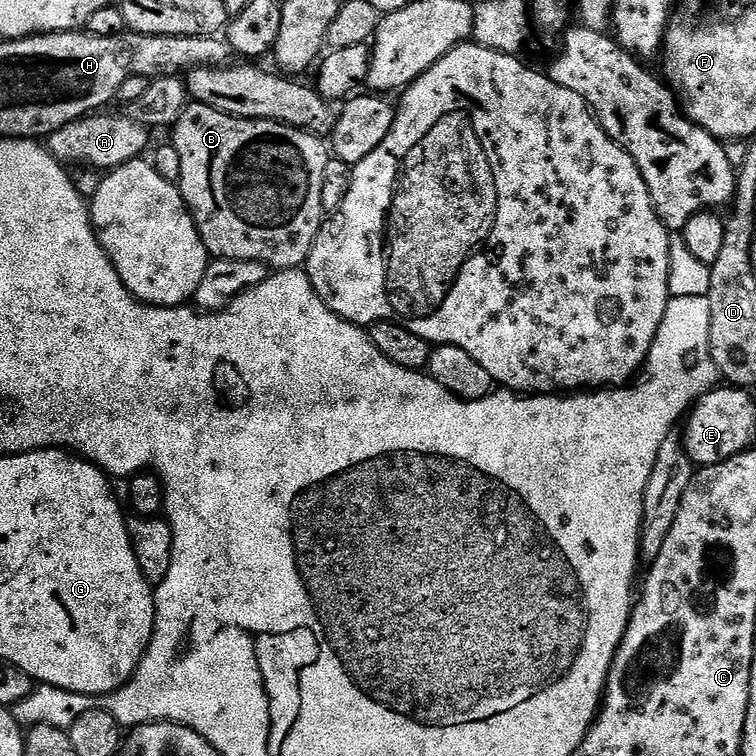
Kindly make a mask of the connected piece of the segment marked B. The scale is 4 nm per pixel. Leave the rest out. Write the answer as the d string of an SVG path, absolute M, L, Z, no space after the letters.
M195 102L189 103L184 113L176 119L175 124L171 125L171 132L170 145L178 152L181 162L178 187L184 199L184 205L188 207L188 213L196 224L196 229L206 246L209 257L217 260L253 260L254 262L262 262L269 270L296 270L307 265L310 250L314 246L320 233L320 227L324 225L326 219L326 213L322 206L322 174L326 171L330 148L325 141L324 144L320 141L323 139L319 135L303 132L288 124L279 124L273 120L243 120L240 116L231 116L205 104Z

